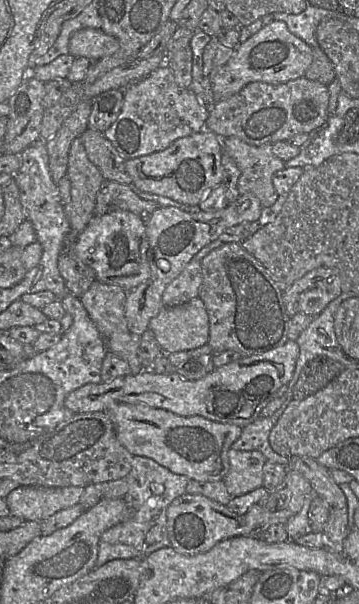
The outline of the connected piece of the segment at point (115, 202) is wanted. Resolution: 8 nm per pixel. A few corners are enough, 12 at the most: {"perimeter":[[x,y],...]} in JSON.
{"perimeter":[[104,180],[95,215],[123,210],[146,223],[159,207],[127,185]]}

